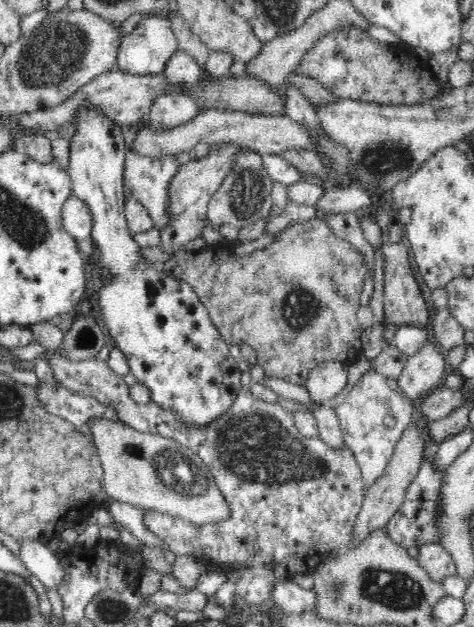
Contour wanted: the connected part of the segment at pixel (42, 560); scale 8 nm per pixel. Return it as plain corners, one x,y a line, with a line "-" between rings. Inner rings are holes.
39,539
21,540
20,559
25,567
37,576
46,588
58,590
67,582
69,573
46,541

